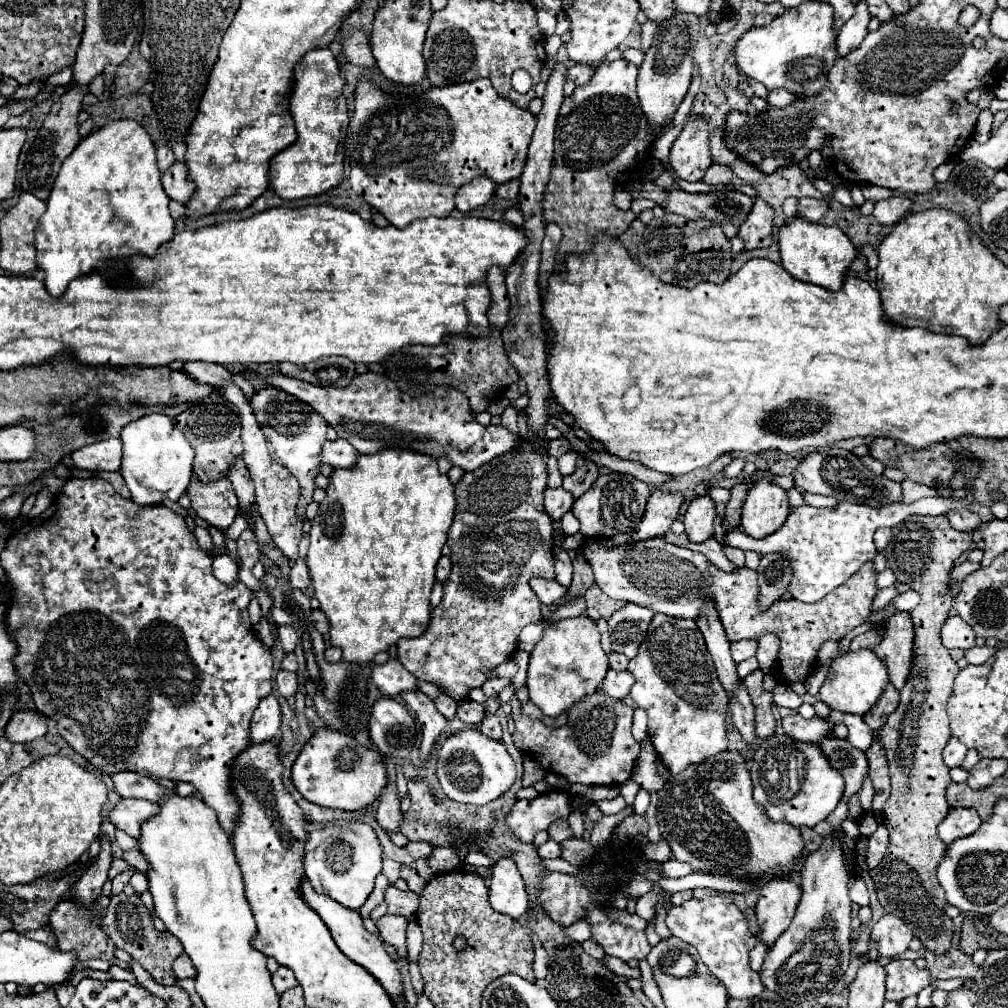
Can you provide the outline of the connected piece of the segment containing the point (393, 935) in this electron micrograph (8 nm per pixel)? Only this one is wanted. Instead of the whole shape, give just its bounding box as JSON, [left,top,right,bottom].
[377,916,407,956]

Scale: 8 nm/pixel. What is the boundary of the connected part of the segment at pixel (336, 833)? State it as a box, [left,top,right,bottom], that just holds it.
[305,822,383,910]

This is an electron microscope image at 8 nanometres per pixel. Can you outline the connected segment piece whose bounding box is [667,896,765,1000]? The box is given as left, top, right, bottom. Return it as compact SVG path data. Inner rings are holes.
M705 896L701 900L691 898L679 906L671 906L667 912L667 926L673 936L697 948L701 960L727 986L731 998L753 998L765 990L759 974L749 968L747 960L747 954L751 948L755 948L757 938L749 932L743 912L729 898Z

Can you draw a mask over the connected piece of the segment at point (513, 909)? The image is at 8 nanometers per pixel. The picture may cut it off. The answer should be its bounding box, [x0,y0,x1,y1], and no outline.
[489,858,527,920]

